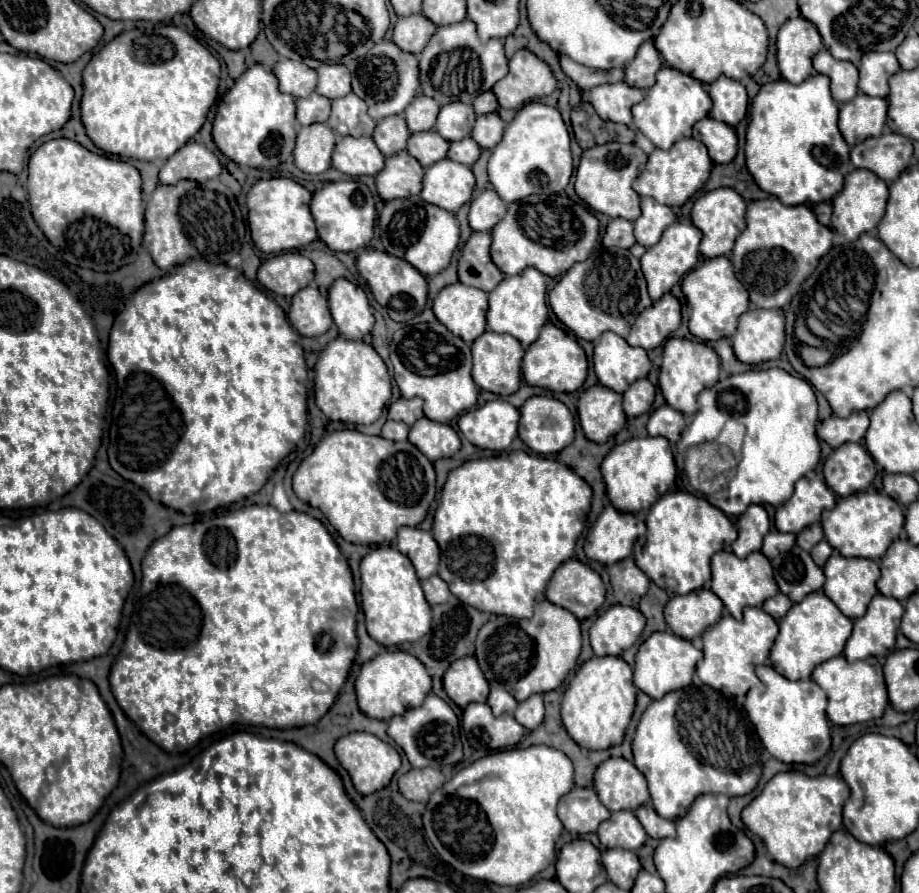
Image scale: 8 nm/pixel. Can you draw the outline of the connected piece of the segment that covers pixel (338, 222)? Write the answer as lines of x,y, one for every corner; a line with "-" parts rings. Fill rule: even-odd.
339,180
331,182
319,192
313,194
311,200
311,214
317,224
319,238
335,252
353,252
365,248
373,238
375,230
375,200
369,188
357,180

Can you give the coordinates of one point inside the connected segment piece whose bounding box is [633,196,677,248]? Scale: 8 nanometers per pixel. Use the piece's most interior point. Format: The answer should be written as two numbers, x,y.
655,217

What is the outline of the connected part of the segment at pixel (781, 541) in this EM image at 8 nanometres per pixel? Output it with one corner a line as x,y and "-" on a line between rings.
773,530
773,532
769,532
769,534
765,536
765,542
763,542
761,552
763,552
767,558
773,560
777,554
787,552
793,544
795,544
795,534
785,534
785,532

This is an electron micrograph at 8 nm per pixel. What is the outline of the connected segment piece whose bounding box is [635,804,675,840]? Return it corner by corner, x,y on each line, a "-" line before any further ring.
643,804
635,810
635,816
639,818
639,822
643,824
645,832
651,836
651,838
667,838
667,836
675,836
675,822
673,820
667,820
667,818
661,818
651,804

